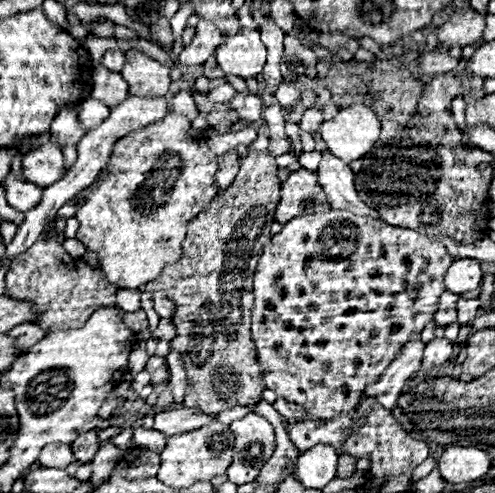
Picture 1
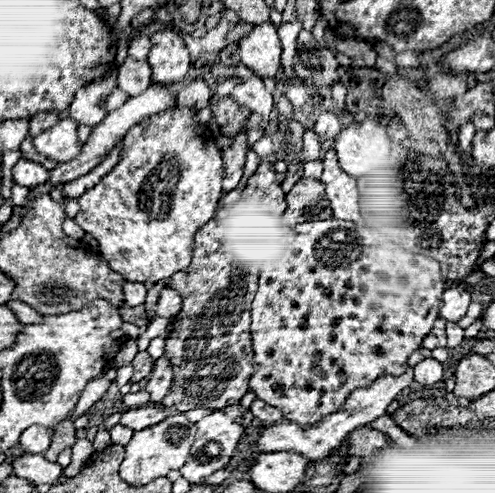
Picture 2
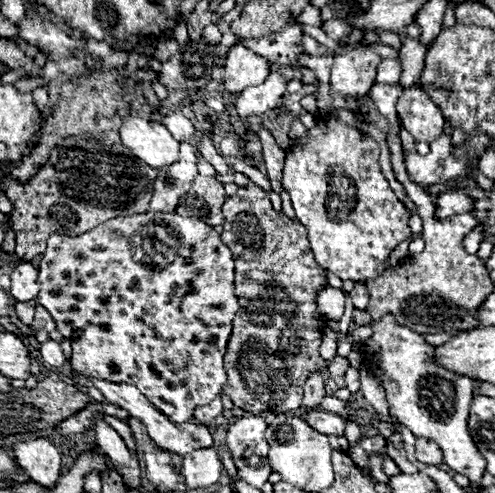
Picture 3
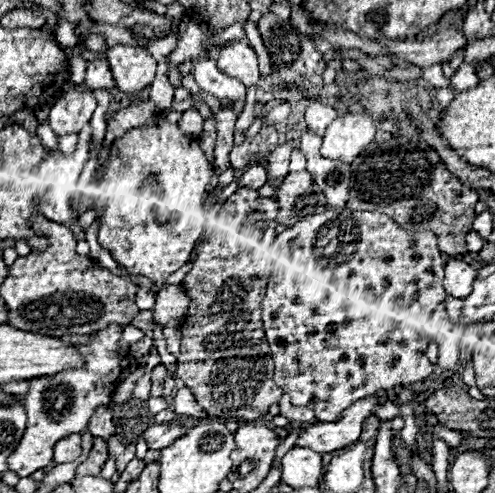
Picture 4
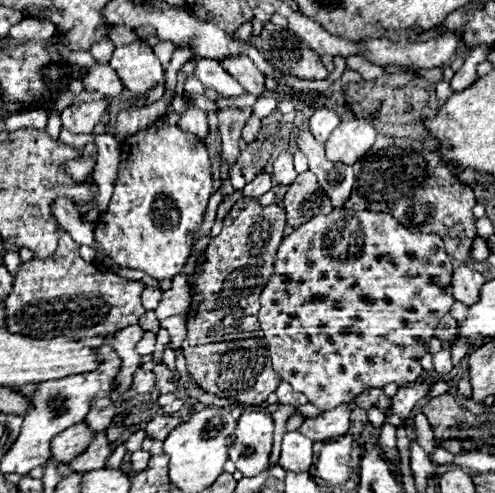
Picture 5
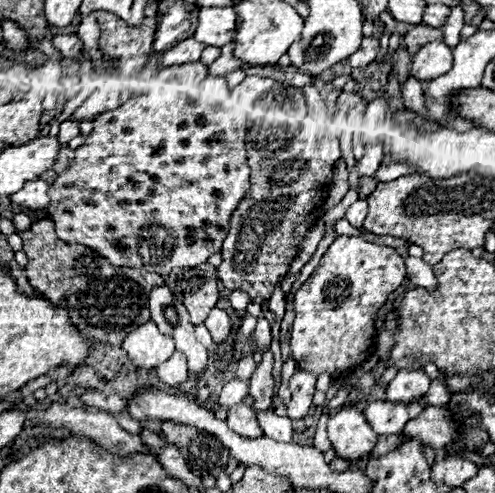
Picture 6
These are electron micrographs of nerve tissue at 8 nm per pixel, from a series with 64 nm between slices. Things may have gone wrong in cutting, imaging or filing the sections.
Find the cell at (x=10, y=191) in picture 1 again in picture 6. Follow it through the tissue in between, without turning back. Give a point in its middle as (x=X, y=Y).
(x=419, y=271)

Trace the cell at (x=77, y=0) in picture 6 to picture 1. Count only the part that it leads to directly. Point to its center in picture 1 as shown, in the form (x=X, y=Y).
(x=457, y=465)

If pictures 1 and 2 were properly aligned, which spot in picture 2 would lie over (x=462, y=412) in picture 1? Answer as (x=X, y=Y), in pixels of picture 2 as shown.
(x=456, y=429)

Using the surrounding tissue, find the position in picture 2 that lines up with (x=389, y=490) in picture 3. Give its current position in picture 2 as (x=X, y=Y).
(x=67, y=480)

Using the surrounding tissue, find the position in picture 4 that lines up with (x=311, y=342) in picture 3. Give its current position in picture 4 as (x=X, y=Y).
(x=190, y=347)

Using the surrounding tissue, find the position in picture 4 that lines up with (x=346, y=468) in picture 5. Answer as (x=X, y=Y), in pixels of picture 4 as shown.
(x=356, y=475)

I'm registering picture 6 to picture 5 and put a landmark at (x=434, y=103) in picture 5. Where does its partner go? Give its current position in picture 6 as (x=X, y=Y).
(x=60, y=369)

